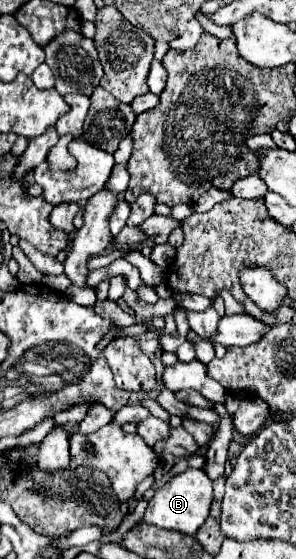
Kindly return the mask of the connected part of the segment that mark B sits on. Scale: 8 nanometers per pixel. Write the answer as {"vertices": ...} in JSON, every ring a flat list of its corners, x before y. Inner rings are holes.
{"vertices":[[189,468,181,474,177,474,173,480,169,480,161,490,155,492,155,496,149,500,147,510,143,520,147,524,153,524,157,528,167,528,167,530,177,530,189,536,195,536,199,526,207,520,209,516,209,506,213,500,213,486,211,480,203,470]]}

